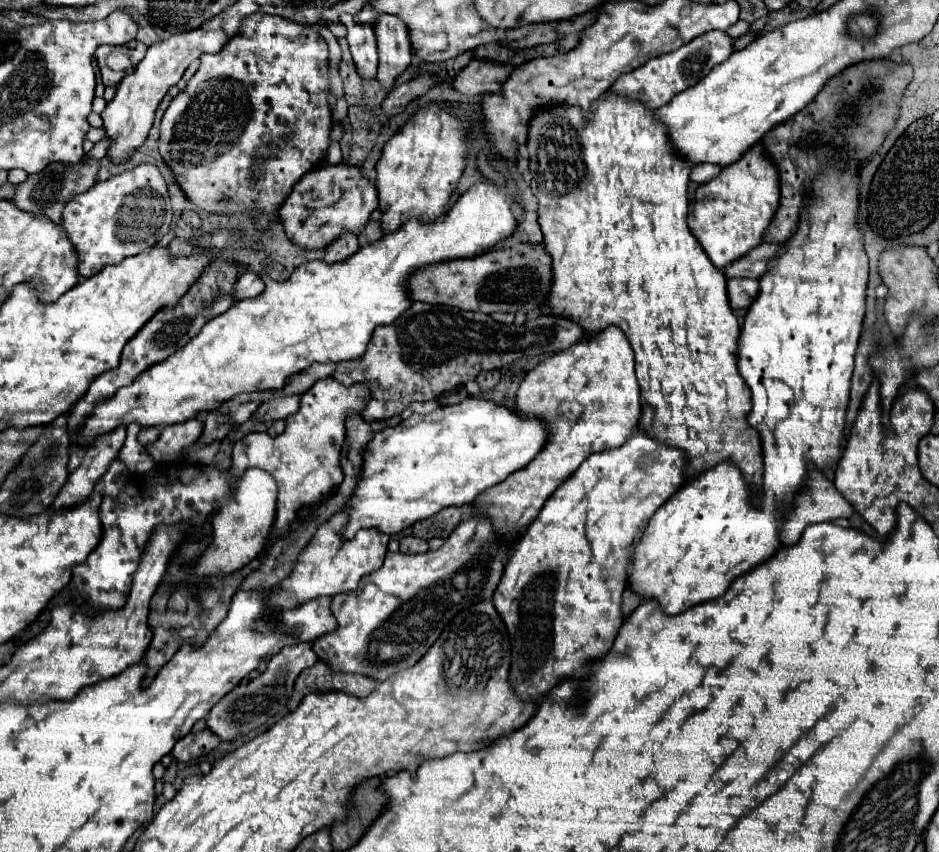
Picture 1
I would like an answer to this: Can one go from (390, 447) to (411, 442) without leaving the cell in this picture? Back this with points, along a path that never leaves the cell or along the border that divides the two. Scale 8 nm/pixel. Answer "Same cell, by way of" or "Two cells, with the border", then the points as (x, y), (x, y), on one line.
Same cell, by way of (400, 448)

